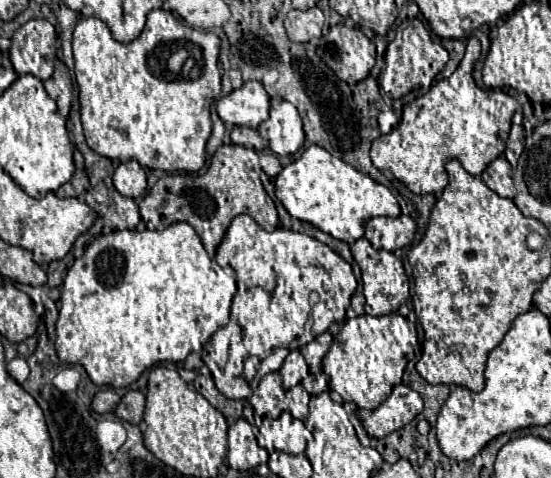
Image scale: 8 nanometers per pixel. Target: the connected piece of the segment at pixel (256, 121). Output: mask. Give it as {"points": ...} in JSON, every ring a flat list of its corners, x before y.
{"points":[[246,81,240,89,234,89,230,95,222,97,218,103,216,103,216,111,220,115,220,119,224,123,230,123,230,125,242,125,242,127,252,127,256,129,262,121,266,121,268,117,268,93,264,89,264,85,260,81]]}

